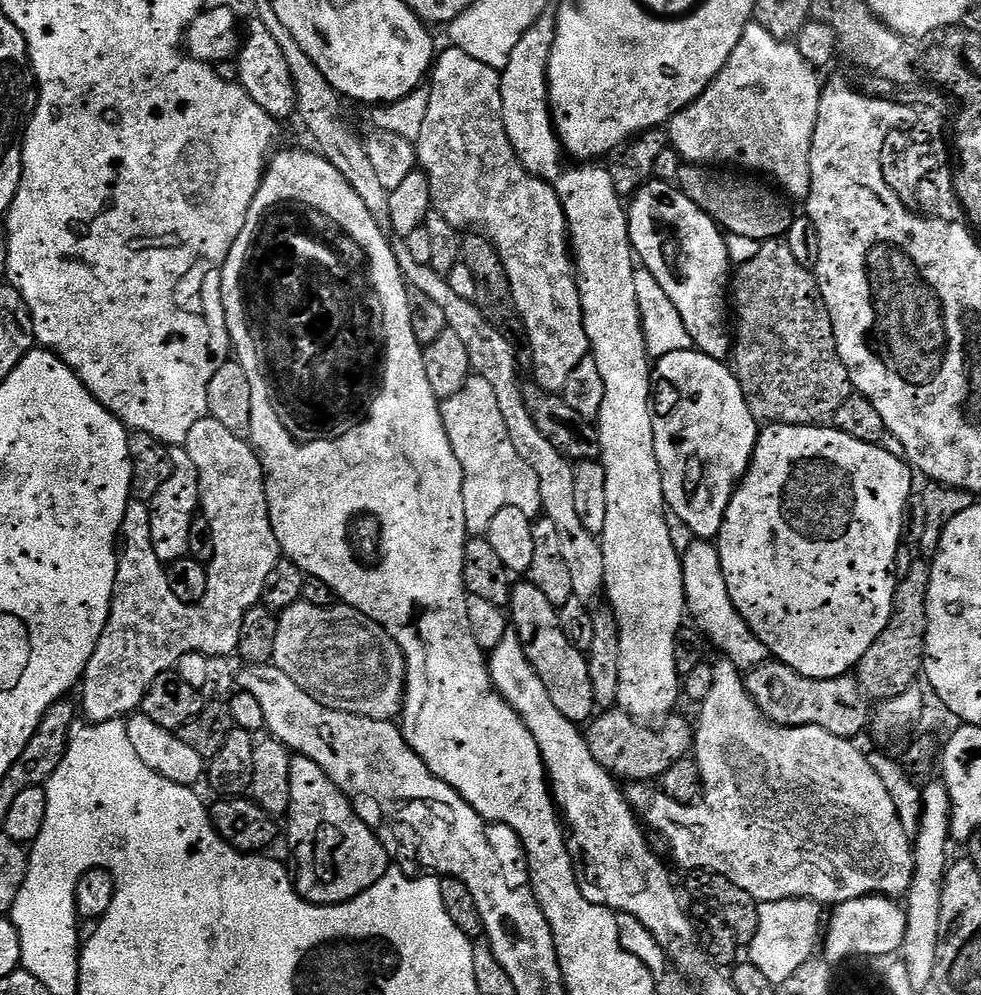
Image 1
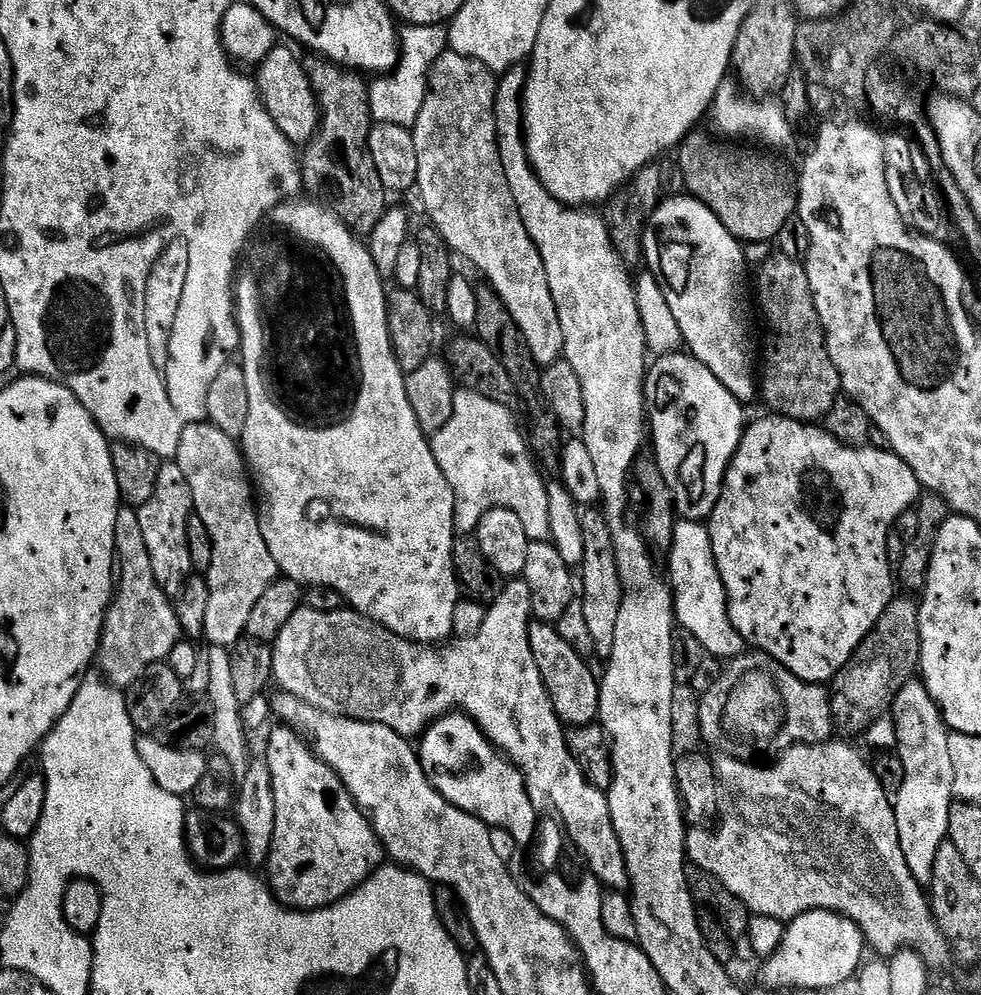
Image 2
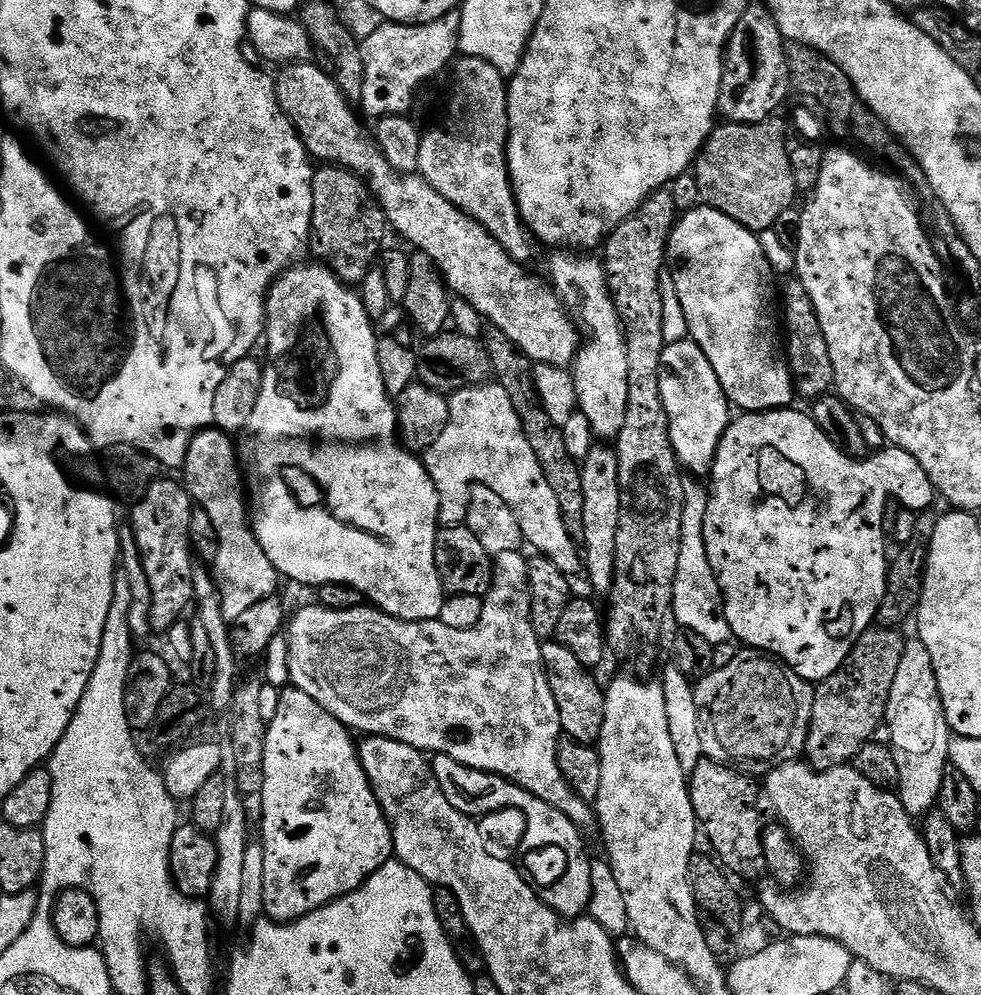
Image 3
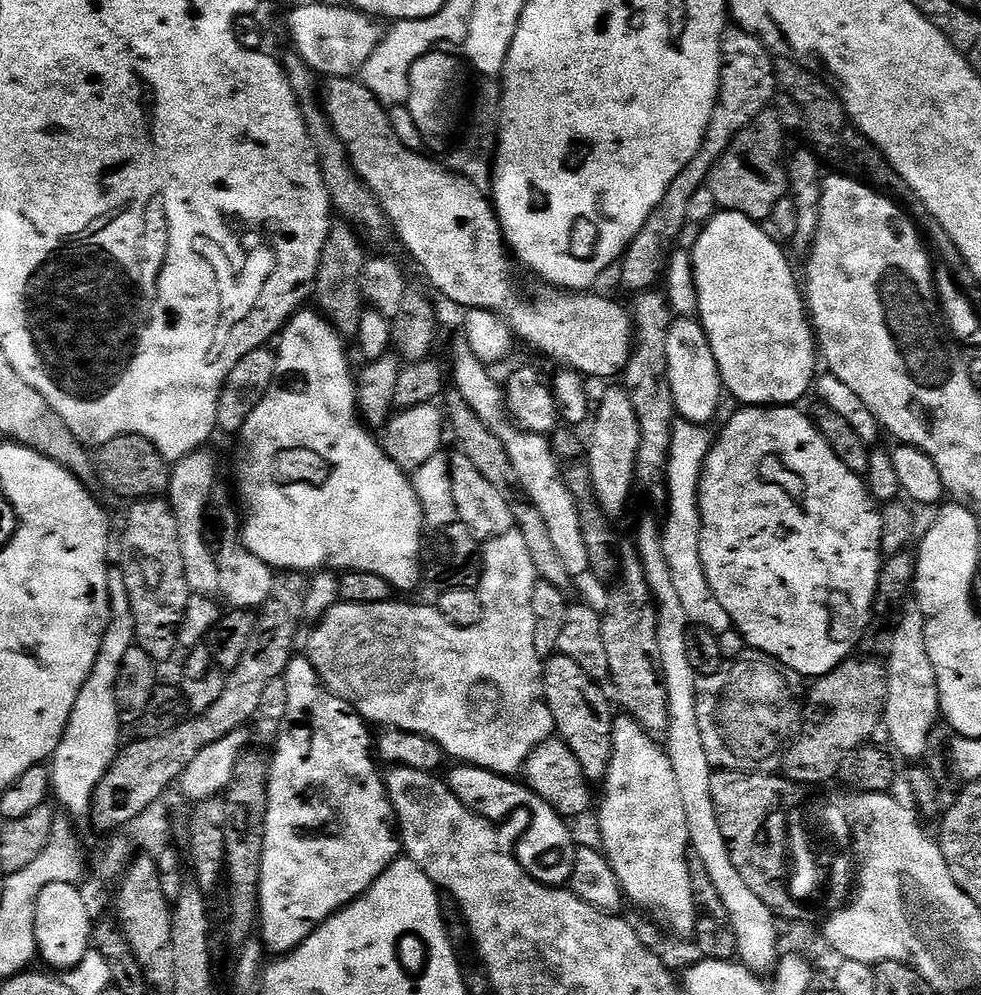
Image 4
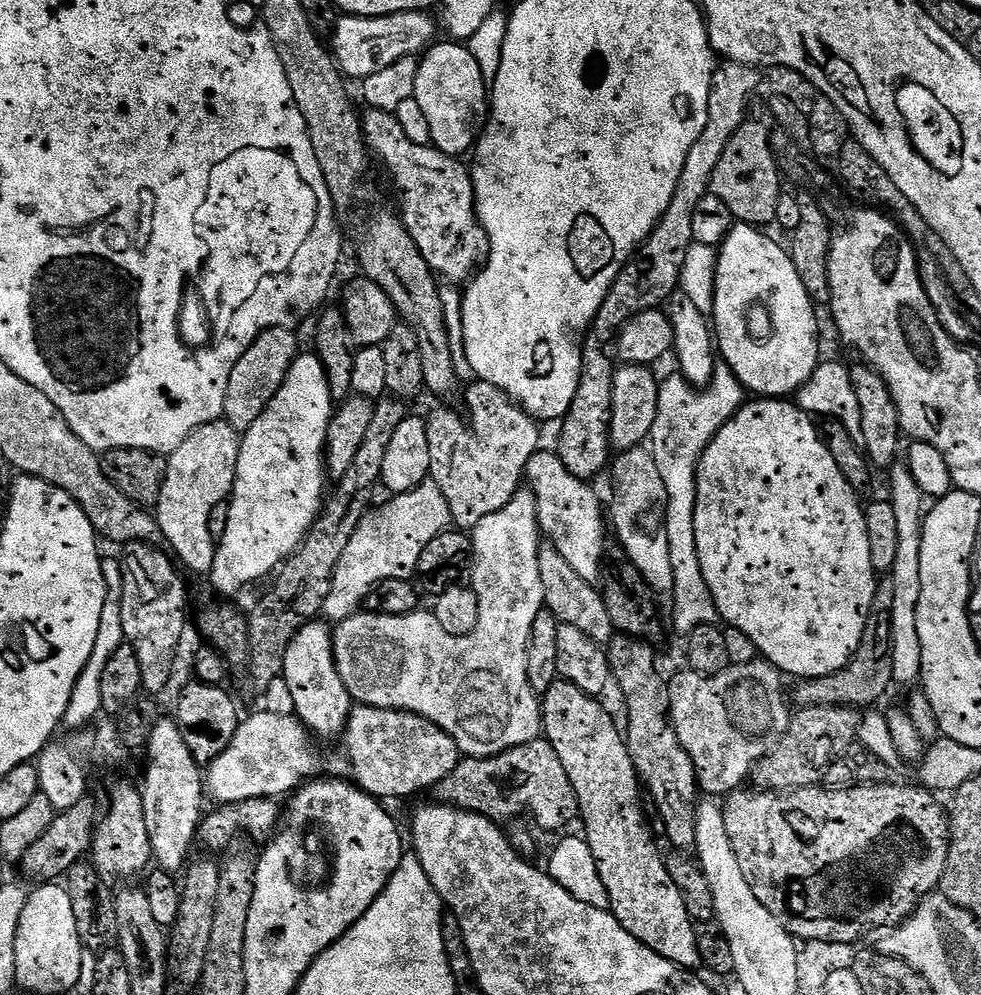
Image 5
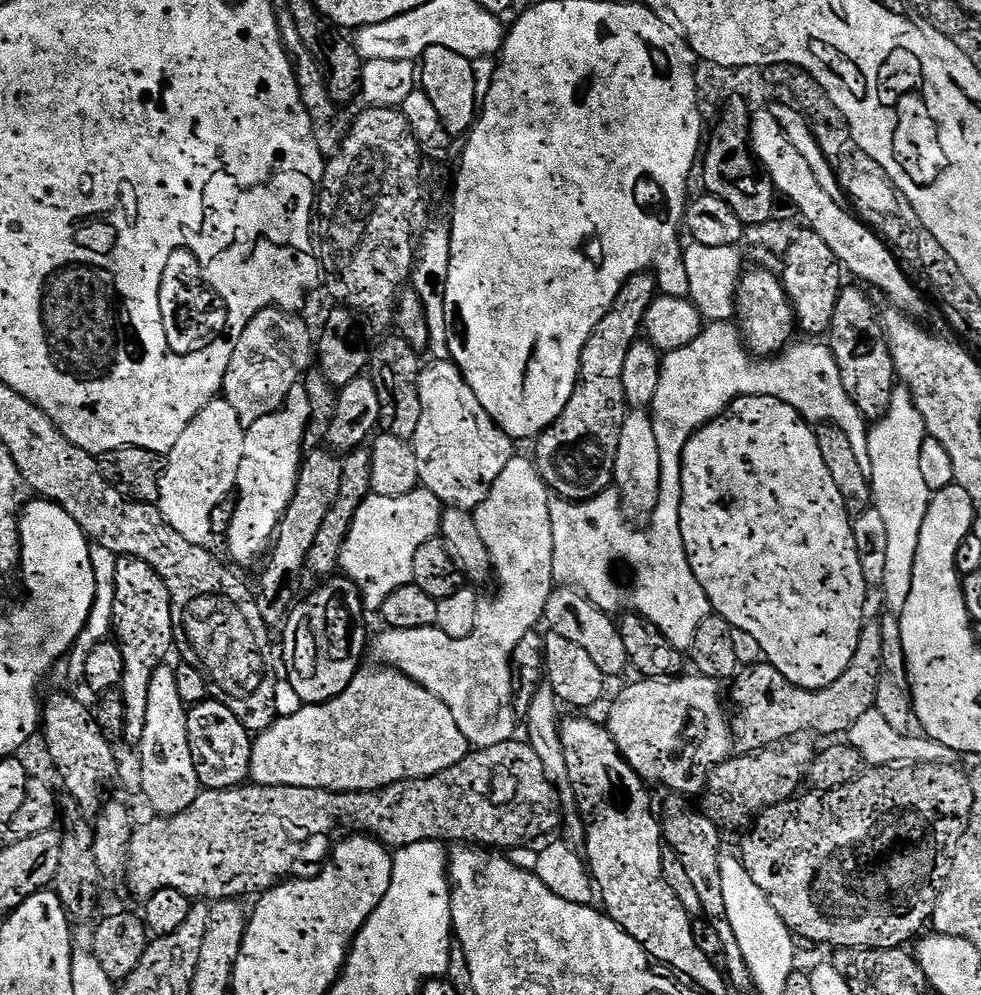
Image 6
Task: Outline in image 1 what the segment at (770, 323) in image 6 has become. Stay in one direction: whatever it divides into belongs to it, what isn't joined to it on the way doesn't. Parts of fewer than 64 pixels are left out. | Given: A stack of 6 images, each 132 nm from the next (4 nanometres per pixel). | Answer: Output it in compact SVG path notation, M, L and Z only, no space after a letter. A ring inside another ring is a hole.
M652 178L635 189L633 196L636 197L632 205L627 205L626 211L628 237L635 259L644 263L641 264L643 271L651 274L654 282L662 288L693 345L716 360L724 360L730 352L730 328L724 325L726 293L730 288L730 261L725 233L698 205L690 202L690 198L686 198L675 183Z

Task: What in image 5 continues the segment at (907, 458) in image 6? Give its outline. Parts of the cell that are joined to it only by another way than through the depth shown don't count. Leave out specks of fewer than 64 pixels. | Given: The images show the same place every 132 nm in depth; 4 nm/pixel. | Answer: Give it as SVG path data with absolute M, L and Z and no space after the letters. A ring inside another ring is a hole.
M900 462L891 469L894 518L898 522L898 558L890 579L894 582L894 610L892 611L892 657L894 658L893 681L899 684L915 685L920 679L922 666L922 646L918 643L918 598L922 594L922 538L920 530L924 527L926 497L921 492L914 474L910 474L907 463Z

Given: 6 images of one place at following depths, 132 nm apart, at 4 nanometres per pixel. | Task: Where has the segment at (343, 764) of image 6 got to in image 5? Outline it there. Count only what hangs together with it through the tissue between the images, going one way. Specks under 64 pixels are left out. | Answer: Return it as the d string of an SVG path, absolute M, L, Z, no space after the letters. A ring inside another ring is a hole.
M353 707L348 715L348 725L342 733L344 756L352 767L351 779L357 788L377 798L384 796L412 796L415 792L435 789L442 778L446 778L460 765L462 753L460 747L434 722L422 718L413 712L396 712L393 708ZM257 710L253 716L245 715L243 717L242 722L238 726L238 730L234 734L234 738L230 742L230 746L226 746L226 750L222 750L218 753L215 758L212 759L211 764L207 765L206 768L206 792L209 797L212 796L217 801L215 802L217 805L223 806L226 804L241 804L242 802L246 802L247 800L266 800L269 798L281 798L280 796L287 797L289 794L296 791L297 788L300 787L301 784L313 779L317 775L316 772L320 768L320 756L316 753L316 748L314 745L313 737L310 735L307 728L304 727L303 724L300 723L299 720L296 719L295 716L283 716L282 714L270 714L269 712L265 712L263 710Z

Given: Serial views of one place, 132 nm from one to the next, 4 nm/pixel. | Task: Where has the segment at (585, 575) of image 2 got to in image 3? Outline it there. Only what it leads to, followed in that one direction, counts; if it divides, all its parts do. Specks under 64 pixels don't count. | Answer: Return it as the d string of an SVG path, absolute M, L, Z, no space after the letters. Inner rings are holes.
M594 446L588 457L580 464L580 473L582 474L582 499L586 509L586 514L582 514L582 526L584 527L582 568L585 573L588 571L588 580L592 583L593 590L607 594L612 590L616 573L618 518L622 502L615 447Z

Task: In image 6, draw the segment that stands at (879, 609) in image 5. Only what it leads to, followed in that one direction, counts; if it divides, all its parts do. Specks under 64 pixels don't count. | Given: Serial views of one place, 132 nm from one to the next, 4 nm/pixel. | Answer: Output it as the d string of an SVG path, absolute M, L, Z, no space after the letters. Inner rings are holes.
M879 622L865 623L860 632L860 645L854 654L852 665L844 671L842 678L838 678L838 682L834 682L828 688L803 688L798 686L794 682L790 682L790 678L786 678L786 674L782 674L767 662L759 662L745 667L730 684L732 700L736 703L736 716L734 712L730 720L735 747L741 753L756 752L759 748L770 748L773 744L780 744L791 736L797 736L800 732L812 734L821 732L824 736L832 736L828 738L839 737L836 736L839 732L840 735L846 734L854 726L854 722L858 722L858 718L862 718L862 714L866 714L869 710L875 708L878 686L883 676L882 626Z

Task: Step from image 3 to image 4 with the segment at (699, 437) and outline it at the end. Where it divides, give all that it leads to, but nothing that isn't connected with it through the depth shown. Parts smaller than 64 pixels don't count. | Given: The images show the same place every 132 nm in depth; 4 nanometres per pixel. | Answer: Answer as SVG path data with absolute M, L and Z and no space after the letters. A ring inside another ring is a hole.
M680 318L674 324L674 350L666 354L668 363L668 377L670 378L670 390L674 394L676 411L679 419L689 420L691 424L711 425L716 411L720 408L720 392L722 396L722 385L720 383L720 371L718 362L714 358L714 350L710 350L708 335L704 333L704 327L700 325L699 319Z

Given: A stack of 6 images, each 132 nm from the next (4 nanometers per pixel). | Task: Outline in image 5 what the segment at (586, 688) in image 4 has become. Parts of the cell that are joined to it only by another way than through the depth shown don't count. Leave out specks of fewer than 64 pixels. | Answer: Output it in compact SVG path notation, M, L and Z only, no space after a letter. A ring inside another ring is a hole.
M557 679L555 684L550 686L550 690L543 693L542 696L542 736L550 742L550 746L554 746L554 754L558 754L558 758L562 762L562 767L566 770L566 778L570 778L570 786L574 786L574 794L580 803L579 823L584 823L582 835L590 846L590 854L594 854L594 862L598 862L598 874L602 874L602 883L605 884L606 890L610 894L610 911L615 916L618 923L626 929L630 934L634 934L634 938L638 938L638 942L642 942L650 950L654 950L654 954L658 954L662 958L666 958L670 962L674 962L678 968L686 968L696 970L701 967L700 955L698 954L698 942L696 941L696 924L694 923L693 913L686 906L686 902L682 898L682 894L678 890L678 886L674 886L674 878L670 878L668 873L668 862L665 853L660 853L660 848L656 845L656 840L652 837L652 832L648 829L648 820L644 817L644 804L640 801L640 792L642 796L642 781L640 775L636 772L634 762L628 753L628 741L625 733L618 725L612 721L612 716L606 709L600 705L601 701L595 696L588 696L577 686L572 685L564 679Z

